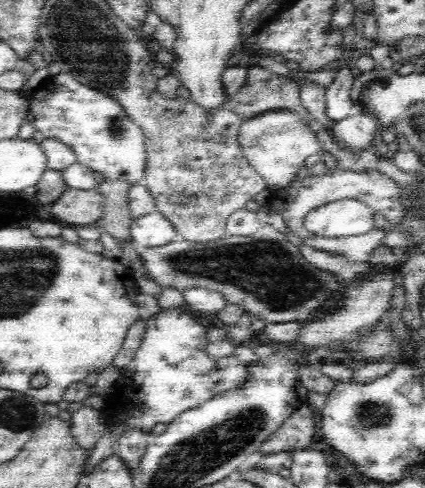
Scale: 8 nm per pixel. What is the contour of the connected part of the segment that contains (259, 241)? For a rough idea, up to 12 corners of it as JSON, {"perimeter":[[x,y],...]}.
{"perimeter":[[261,227],[140,250],[164,288],[215,291],[268,323],[310,322],[342,292]]}

